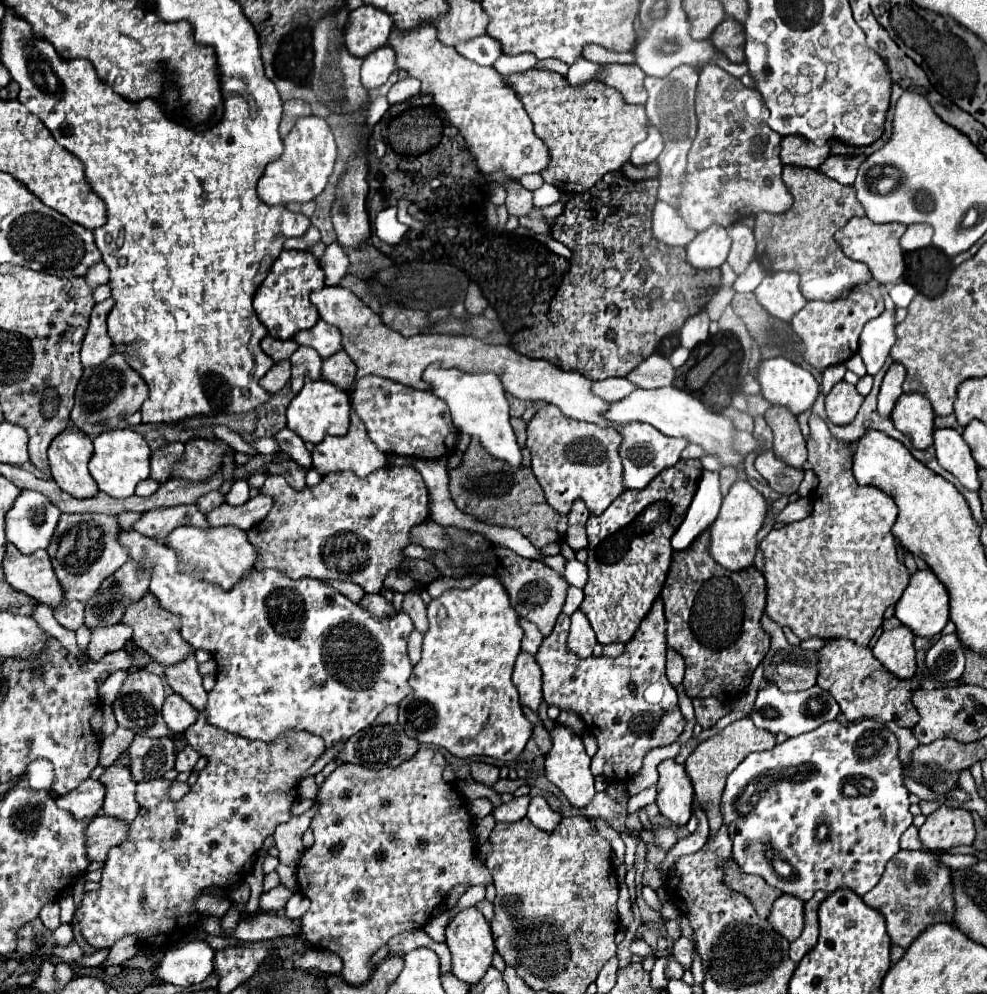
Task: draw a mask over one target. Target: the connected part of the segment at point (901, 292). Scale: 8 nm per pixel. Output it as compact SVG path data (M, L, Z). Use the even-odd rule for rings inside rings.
M899 282L899 284L891 286L891 290L889 290L889 296L895 302L895 306L901 306L901 308L907 308L915 294L917 294L917 290L907 282Z

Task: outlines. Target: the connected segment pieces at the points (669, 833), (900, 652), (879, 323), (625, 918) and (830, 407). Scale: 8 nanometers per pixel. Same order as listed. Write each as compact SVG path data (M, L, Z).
M671 826L657 828L657 830L653 830L653 832L655 832L655 842L657 842L657 846L661 846L663 850L669 850L669 848L677 842L677 838L675 838L675 830L673 830Z
M907 626L885 630L873 646L875 658L897 678L909 680L917 672L913 632Z
M883 310L863 326L859 336L859 356L867 366L867 374L875 376L881 370L895 340L895 310Z
M625 883L619 885L619 898L617 901L617 909L619 914L619 921L625 928L633 921L634 915L632 912L632 903L628 887Z
M845 380L837 382L833 390L825 396L827 416L833 424L849 424L857 416L863 404L863 396L855 390L855 386L847 384Z

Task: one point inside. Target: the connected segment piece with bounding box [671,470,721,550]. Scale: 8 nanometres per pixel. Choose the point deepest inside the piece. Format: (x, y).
(707, 500)

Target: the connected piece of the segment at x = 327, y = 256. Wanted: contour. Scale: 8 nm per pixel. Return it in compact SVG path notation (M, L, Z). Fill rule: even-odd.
M333 242L325 248L325 254L319 258L319 266L325 272L325 284L327 286L337 286L339 280L347 274L349 260L347 260L345 252L341 250L341 246Z

